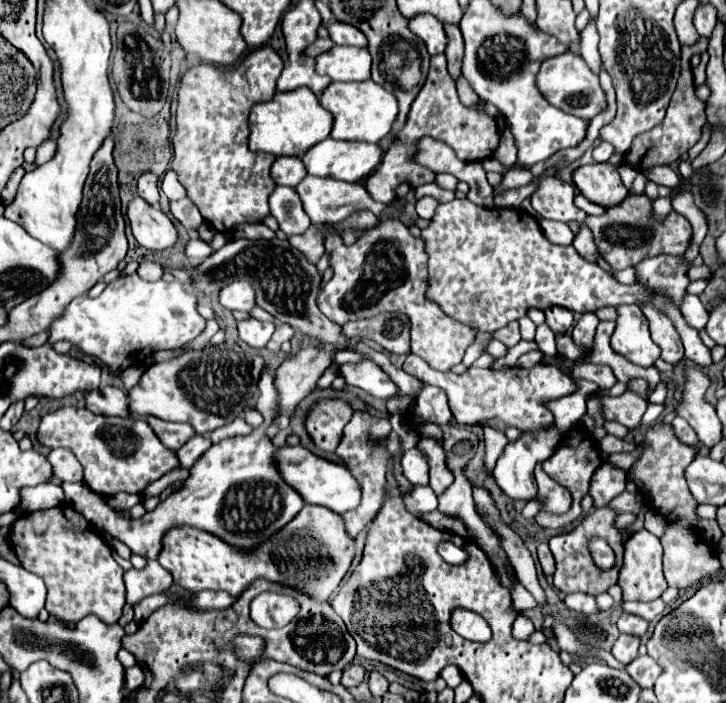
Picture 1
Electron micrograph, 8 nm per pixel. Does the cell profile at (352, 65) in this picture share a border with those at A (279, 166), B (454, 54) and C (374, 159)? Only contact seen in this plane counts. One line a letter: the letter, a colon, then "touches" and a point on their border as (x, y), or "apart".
A: apart
B: apart
C: apart

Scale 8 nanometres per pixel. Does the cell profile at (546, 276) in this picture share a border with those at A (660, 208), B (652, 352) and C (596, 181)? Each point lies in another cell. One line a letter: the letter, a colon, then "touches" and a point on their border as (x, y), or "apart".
A: apart
B: touches (626, 303)
C: apart

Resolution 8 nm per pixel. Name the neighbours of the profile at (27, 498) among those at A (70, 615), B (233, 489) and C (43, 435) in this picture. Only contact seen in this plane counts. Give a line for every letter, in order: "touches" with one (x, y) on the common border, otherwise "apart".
A: touches (42, 509)
B: touches (63, 493)
C: apart

